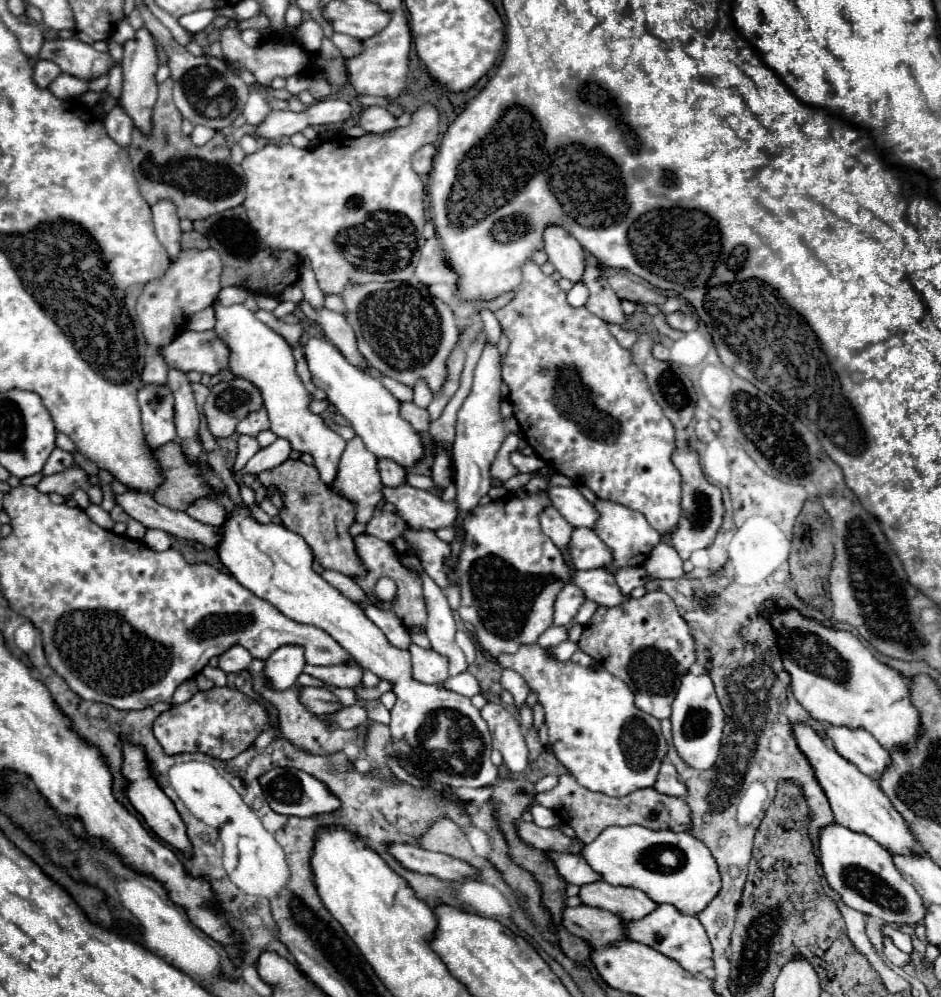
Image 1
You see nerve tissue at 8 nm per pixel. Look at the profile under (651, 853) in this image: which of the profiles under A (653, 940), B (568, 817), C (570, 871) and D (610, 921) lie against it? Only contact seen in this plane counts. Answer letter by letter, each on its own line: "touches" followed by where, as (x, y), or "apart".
A: touches (677, 909)
B: touches (636, 825)
C: touches (592, 867)
D: apart

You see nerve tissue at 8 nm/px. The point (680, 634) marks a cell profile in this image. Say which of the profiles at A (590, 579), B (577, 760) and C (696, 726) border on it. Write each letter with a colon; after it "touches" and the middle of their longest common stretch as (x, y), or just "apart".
A: touches (614, 605)
B: touches (632, 693)
C: touches (676, 693)

